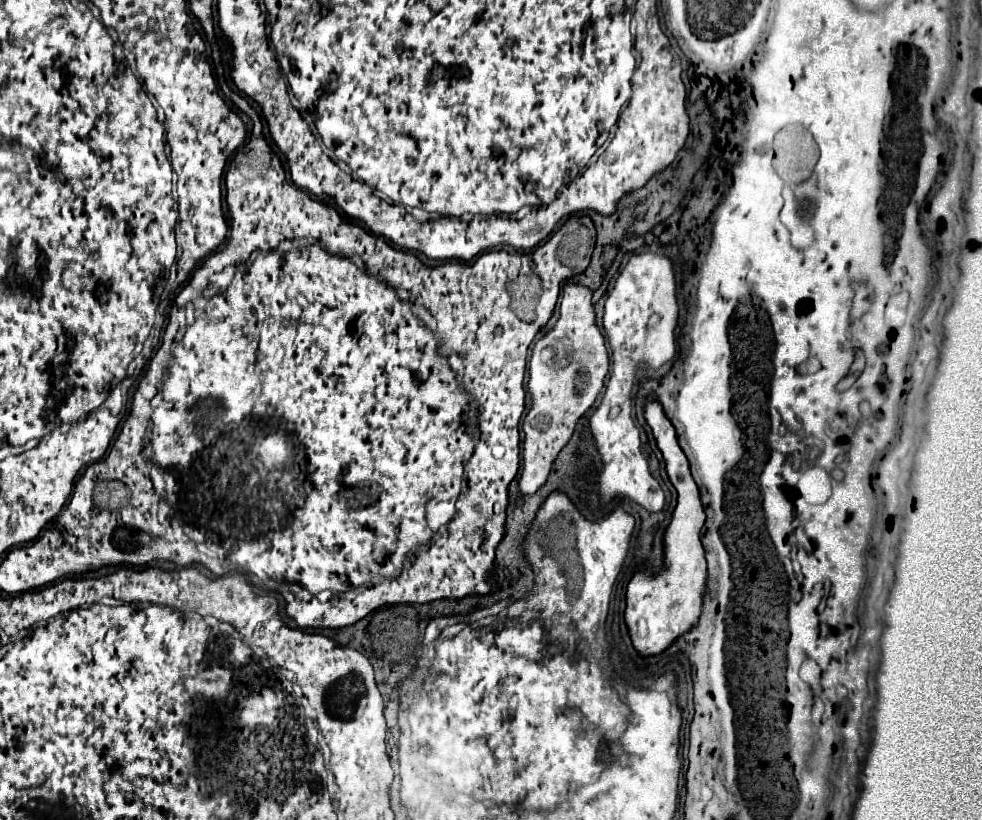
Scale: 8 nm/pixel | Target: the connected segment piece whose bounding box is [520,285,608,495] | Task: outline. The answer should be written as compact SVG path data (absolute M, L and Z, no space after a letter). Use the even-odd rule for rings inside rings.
M566 285L560 301L560 319L556 327L536 341L530 359L532 409L524 419L524 471L520 491L534 495L546 481L560 449L570 441L578 419L594 405L608 375L608 351L602 331L594 323L592 291L580 285Z

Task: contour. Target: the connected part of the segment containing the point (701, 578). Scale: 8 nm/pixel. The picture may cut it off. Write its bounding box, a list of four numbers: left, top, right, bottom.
[624,395,708,657]

